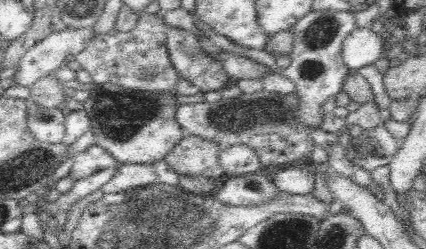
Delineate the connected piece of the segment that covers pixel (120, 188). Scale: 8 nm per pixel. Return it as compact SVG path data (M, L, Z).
M125 164L120 166L118 176L114 176L102 191L104 193L126 192L129 189L144 188L158 183L160 183L158 174L152 165Z

